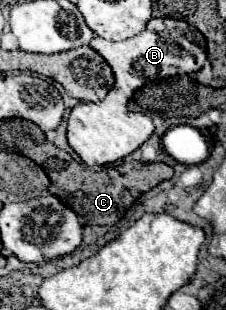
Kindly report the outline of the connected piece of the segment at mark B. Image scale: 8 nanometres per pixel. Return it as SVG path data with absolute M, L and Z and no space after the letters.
M151 18L141 34L119 42L95 36L89 46L109 62L115 74L115 84L101 102L81 102L71 110L67 120L67 140L89 168L99 168L133 154L155 130L153 120L147 114L129 112L127 102L133 92L159 78L201 70L207 60L207 52L203 34L185 20L175 18Z

